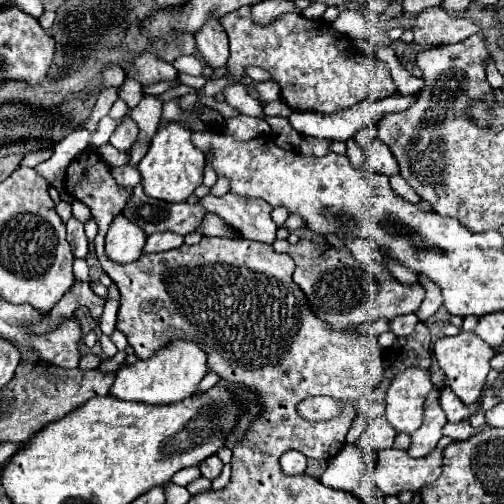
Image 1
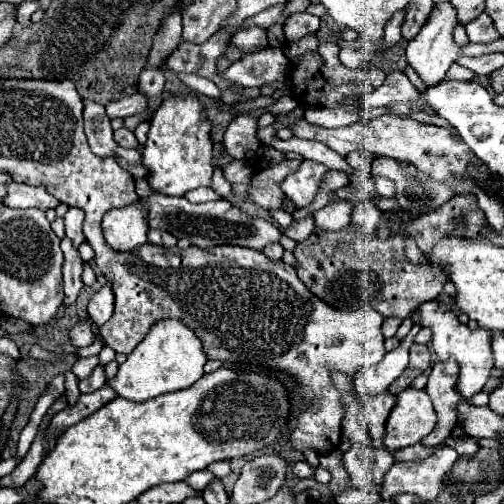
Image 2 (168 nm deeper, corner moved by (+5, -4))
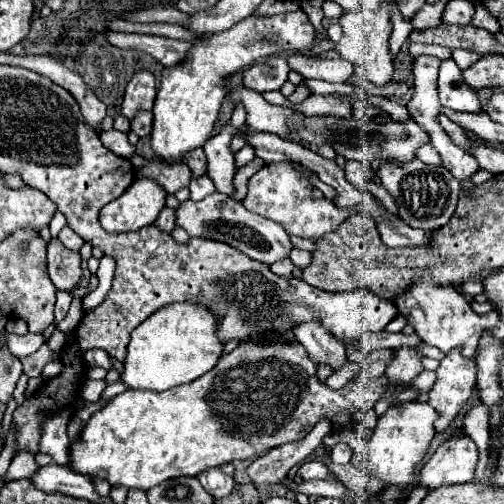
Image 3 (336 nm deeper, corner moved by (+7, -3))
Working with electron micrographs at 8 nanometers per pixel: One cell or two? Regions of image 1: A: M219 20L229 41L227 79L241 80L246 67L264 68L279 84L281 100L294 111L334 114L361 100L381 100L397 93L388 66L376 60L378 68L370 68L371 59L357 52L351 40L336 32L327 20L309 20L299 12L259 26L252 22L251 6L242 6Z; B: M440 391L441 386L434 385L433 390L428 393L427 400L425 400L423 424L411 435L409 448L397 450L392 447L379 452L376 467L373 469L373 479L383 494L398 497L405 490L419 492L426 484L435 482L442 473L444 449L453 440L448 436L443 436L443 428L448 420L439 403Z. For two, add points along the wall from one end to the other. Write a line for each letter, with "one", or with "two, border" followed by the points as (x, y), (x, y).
A: one
B: two, border (443, 436), (437, 442), (435, 448), (422, 457), (409, 455), (407, 450)

